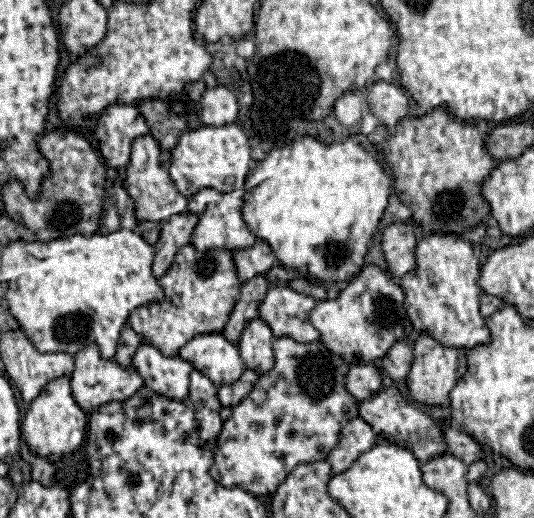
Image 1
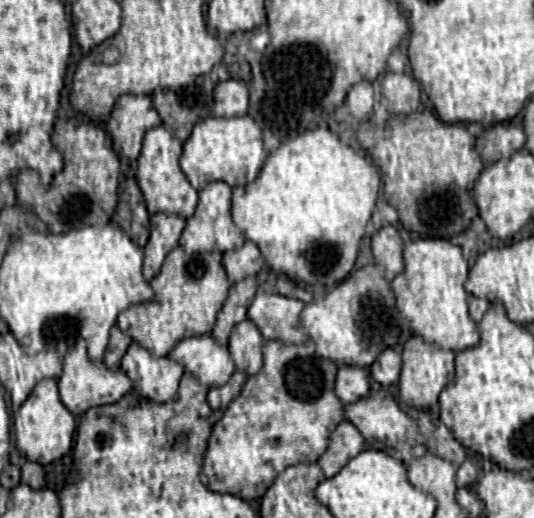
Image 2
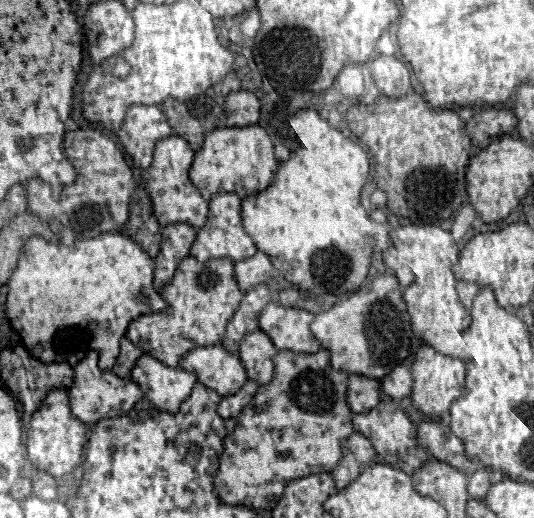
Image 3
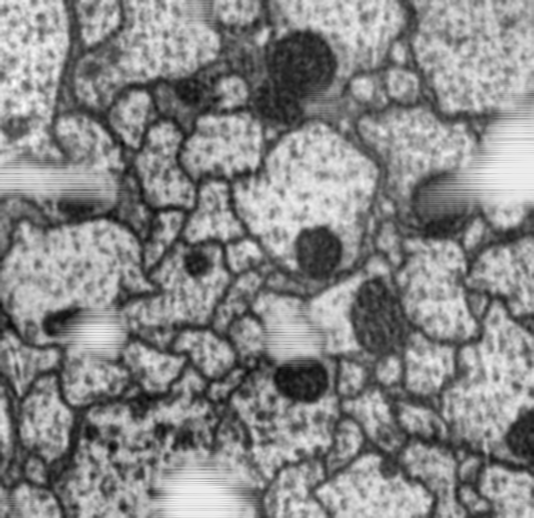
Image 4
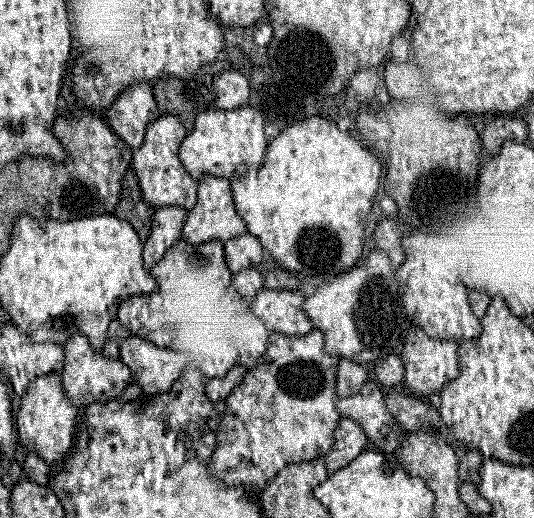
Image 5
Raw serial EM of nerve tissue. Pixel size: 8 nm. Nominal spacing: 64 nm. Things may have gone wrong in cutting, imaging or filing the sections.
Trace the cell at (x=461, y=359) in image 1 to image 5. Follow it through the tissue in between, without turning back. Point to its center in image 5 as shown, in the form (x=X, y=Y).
(x=430, y=363)

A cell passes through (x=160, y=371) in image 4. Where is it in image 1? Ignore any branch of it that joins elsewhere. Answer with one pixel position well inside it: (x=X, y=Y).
(x=169, y=376)

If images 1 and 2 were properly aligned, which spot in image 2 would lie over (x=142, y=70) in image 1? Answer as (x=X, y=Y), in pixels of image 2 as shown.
(x=154, y=65)

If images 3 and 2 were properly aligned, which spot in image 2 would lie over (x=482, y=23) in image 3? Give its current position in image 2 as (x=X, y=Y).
(x=493, y=36)

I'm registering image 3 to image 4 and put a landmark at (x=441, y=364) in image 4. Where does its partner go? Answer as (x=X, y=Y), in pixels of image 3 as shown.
(x=452, y=377)

